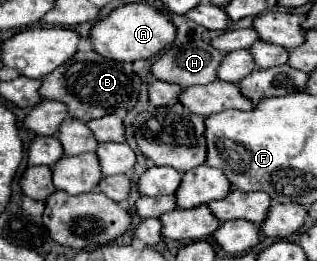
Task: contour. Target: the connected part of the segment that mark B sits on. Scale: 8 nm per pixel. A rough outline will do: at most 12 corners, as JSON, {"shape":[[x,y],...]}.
{"shape":[[79,51],[43,79],[43,99],[87,123],[139,99],[133,63]]}

